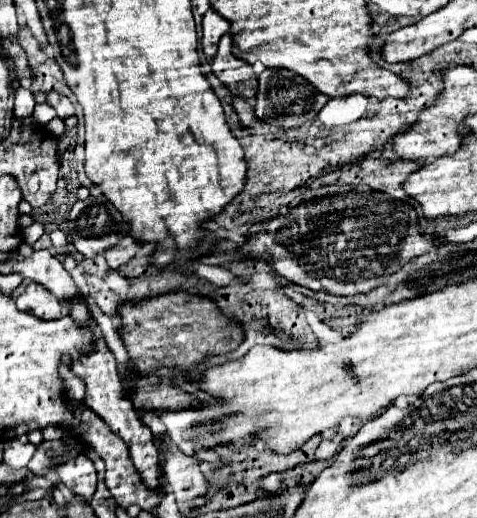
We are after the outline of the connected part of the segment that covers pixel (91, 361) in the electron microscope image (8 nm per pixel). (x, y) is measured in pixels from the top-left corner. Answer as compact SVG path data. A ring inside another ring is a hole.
M75 302L75 304L71 304L71 312L69 312L69 314L73 316L73 320L75 320L77 324L91 326L93 336L95 336L95 340L97 340L95 350L93 350L91 354L83 356L81 360L77 360L77 362L71 366L71 372L73 372L75 376L79 376L79 378L85 382L85 400L83 400L83 402L85 402L95 414L99 414L99 416L111 426L113 432L117 432L117 434L123 438L123 442L127 444L127 448L129 448L129 452L131 452L131 460L133 460L135 468L139 470L143 482L145 482L149 488L155 488L155 486L159 484L159 482L157 482L157 476L159 476L159 460L161 460L161 458L159 458L159 450L157 450L157 446L155 446L155 442L153 442L153 434L151 434L149 426L145 426L145 424L141 422L141 418L137 416L135 408L131 406L131 400L123 394L123 384L121 384L121 378L119 378L117 368L115 368L115 358L113 358L113 354L109 352L109 348L107 348L107 344L105 344L105 340L103 340L103 336L101 336L101 330L91 322L91 316L89 316L87 306L85 306L83 302Z

